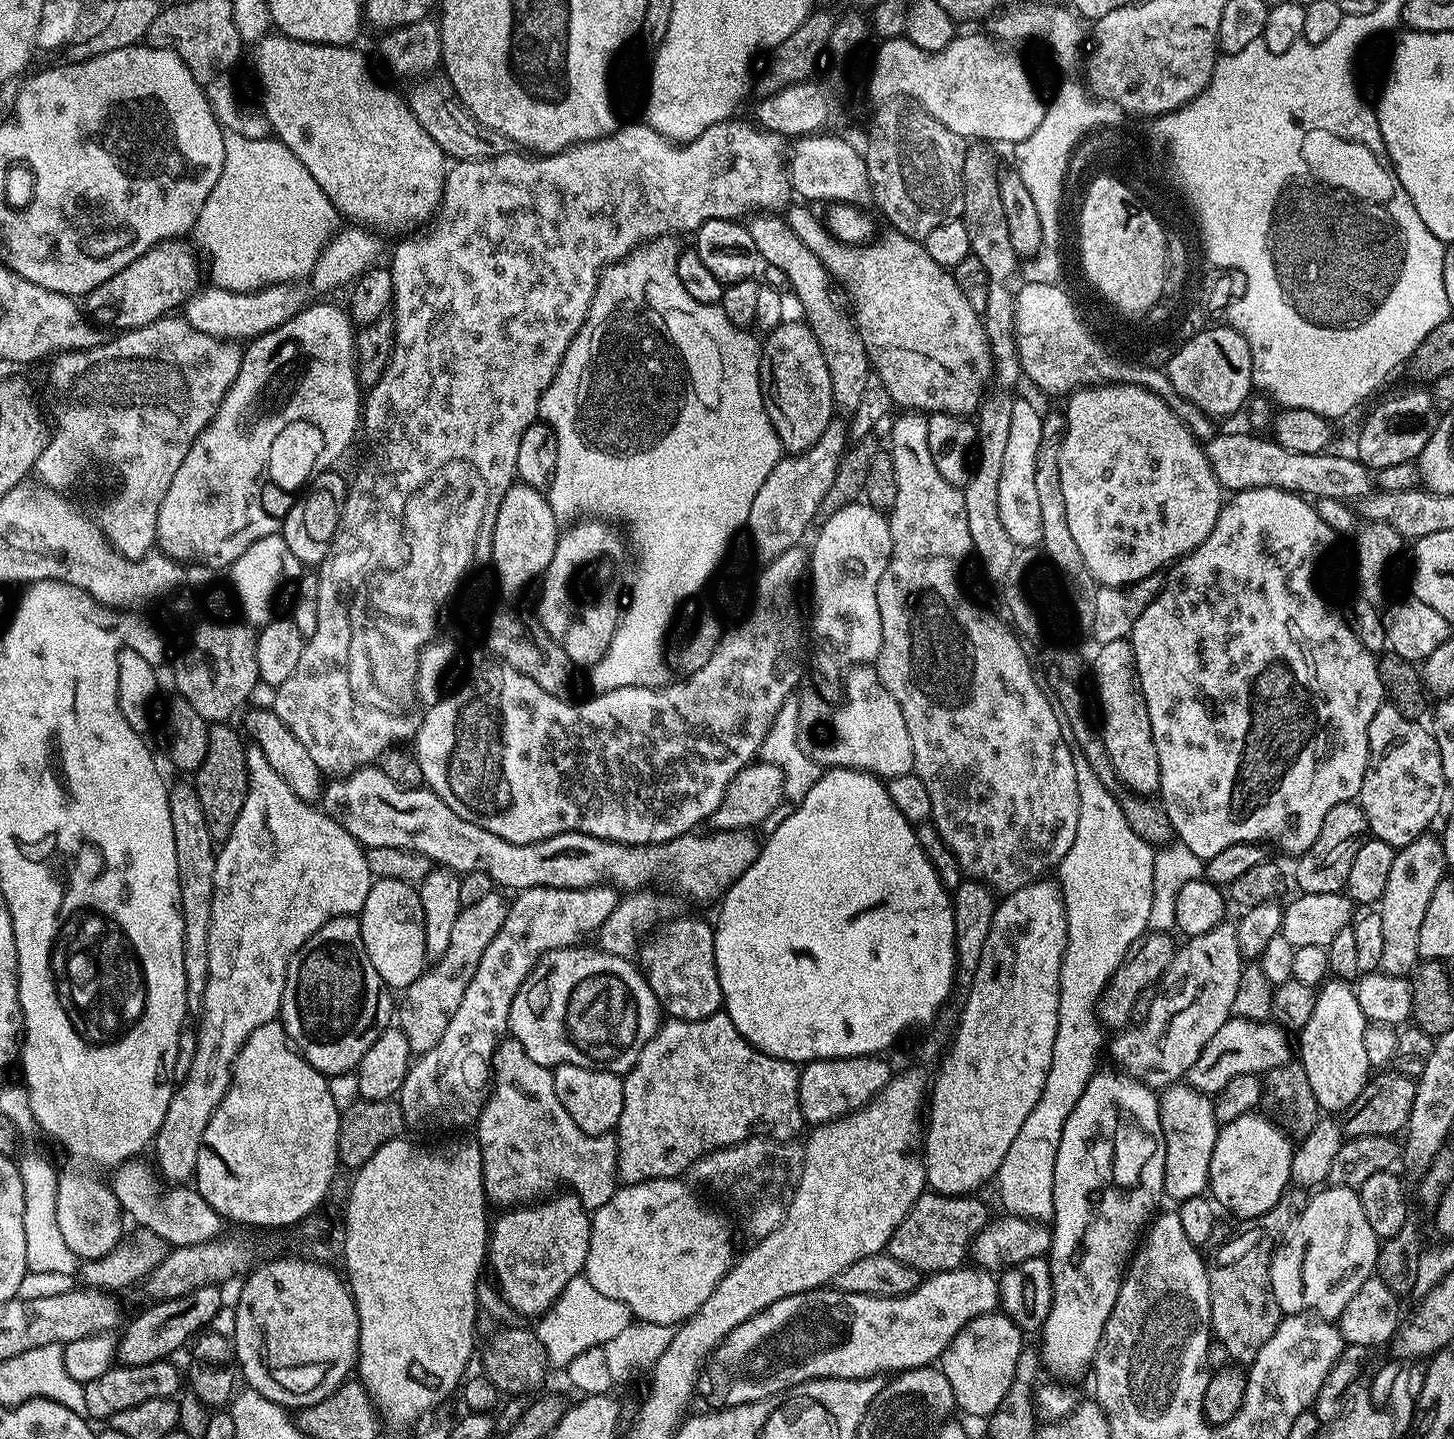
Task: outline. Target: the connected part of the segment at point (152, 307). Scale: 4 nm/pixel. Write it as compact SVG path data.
M179 239L164 240L156 244L146 254L142 254L130 266L118 274L106 278L94 290L83 297L82 304L89 313L100 312L103 308L116 311L117 329L131 330L163 320L181 307L193 292L197 291L196 260L188 253L188 248Z

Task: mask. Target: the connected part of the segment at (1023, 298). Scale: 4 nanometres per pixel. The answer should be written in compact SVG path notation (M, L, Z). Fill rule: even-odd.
M1032 278L1029 284L1024 284L1021 288L1018 288L1016 292L1016 345L1018 346L1018 354L1020 355L1020 371L1025 377L1028 376L1041 388L1044 392L1064 392L1063 394L1071 393L1073 390L1081 386L1095 386L1098 384L1133 384L1139 388L1145 388L1150 390L1154 395L1160 396L1166 402L1166 406L1170 406L1170 410L1174 410L1174 414L1178 414L1178 418L1183 424L1188 425L1188 429L1191 430L1192 435L1201 442L1207 442L1215 439L1218 435L1218 429L1216 429L1217 421L1213 417L1207 416L1204 411L1198 406L1194 406L1194 402L1190 402L1186 398L1182 398L1182 394L1178 394L1178 390L1174 390L1174 382L1170 382L1167 371L1161 370L1160 372L1156 368L1147 368L1144 364L1136 364L1140 362L1133 362L1131 359L1125 358L1121 355L1106 354L1106 350L1102 350L1099 344L1092 343L1092 337L1088 336L1084 332L1084 328L1080 327L1080 324L1076 321L1076 316L1073 315L1072 308L1069 308L1068 299L1065 299L1065 294L1059 291L1056 286L1046 286L1043 284L1040 278Z

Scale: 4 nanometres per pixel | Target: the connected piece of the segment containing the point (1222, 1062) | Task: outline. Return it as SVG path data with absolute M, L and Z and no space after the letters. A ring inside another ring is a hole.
M1229 1018L1215 1032L1214 1038L1206 1042L1202 1054L1198 1054L1198 1062L1190 1066L1187 1083L1198 1092L1215 1094L1238 1078L1238 1074L1266 1074L1272 1068L1289 1063L1287 1038L1285 1029L1275 1023Z

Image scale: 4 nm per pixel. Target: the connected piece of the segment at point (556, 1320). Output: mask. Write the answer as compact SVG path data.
M581 1274L570 1278L566 1290L556 1303L535 1321L534 1331L538 1342L542 1342L544 1352L548 1355L549 1365L553 1369L564 1370L584 1351L611 1345L633 1320L632 1311L625 1304L614 1298L606 1298L606 1294L594 1290L588 1277Z

